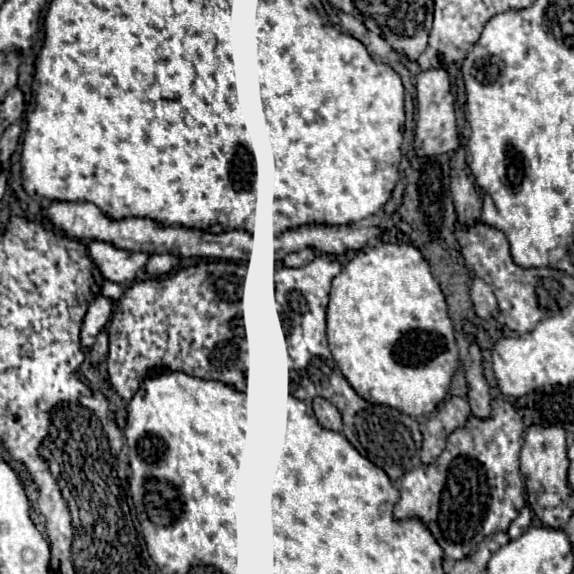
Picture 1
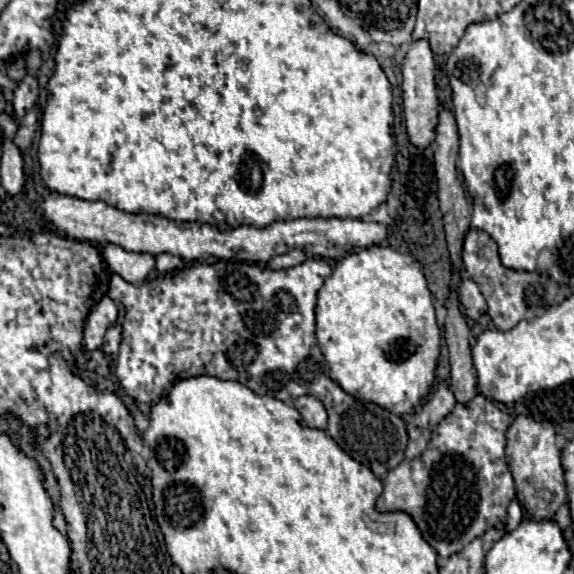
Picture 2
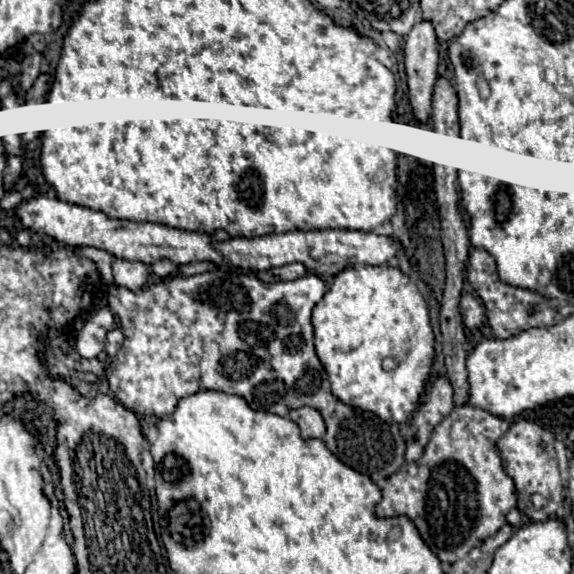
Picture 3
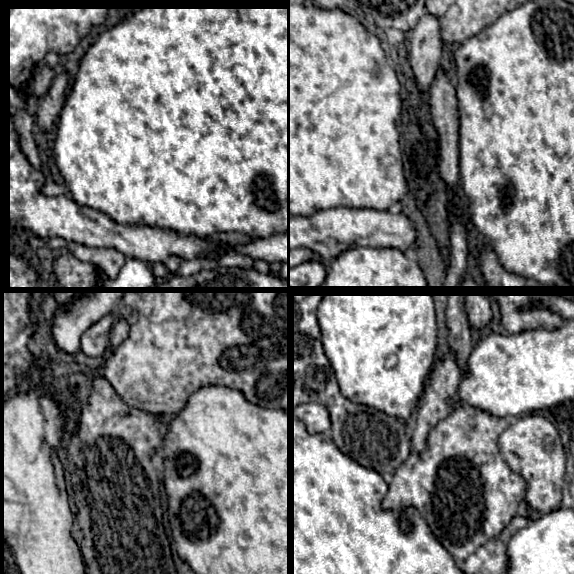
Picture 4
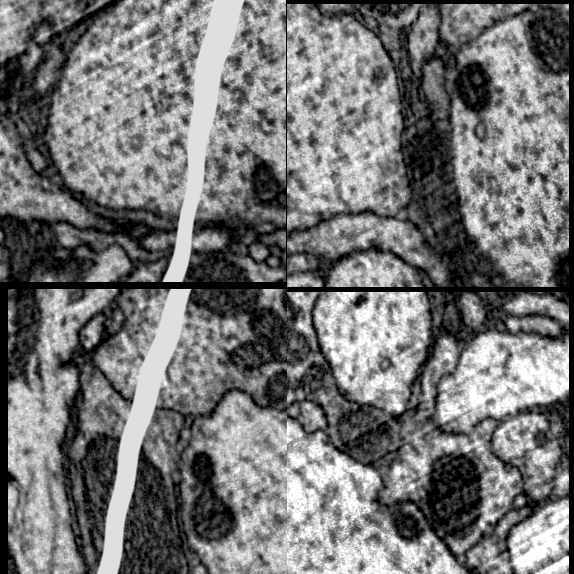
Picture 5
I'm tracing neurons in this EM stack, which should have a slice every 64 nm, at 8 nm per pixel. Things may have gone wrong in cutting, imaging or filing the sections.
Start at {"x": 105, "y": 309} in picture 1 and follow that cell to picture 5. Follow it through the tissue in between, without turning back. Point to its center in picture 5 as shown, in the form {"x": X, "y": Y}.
{"x": 93, "y": 334}

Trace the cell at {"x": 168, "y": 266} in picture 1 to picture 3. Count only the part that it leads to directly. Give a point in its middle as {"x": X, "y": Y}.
{"x": 164, "y": 269}

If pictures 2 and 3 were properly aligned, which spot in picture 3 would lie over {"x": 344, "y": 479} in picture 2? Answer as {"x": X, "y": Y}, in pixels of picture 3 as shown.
{"x": 343, "y": 491}

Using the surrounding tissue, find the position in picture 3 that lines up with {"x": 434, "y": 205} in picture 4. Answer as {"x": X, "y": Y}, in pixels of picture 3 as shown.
{"x": 430, "y": 223}

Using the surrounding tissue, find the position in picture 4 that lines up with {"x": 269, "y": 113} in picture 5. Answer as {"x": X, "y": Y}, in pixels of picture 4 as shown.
{"x": 267, "y": 123}

